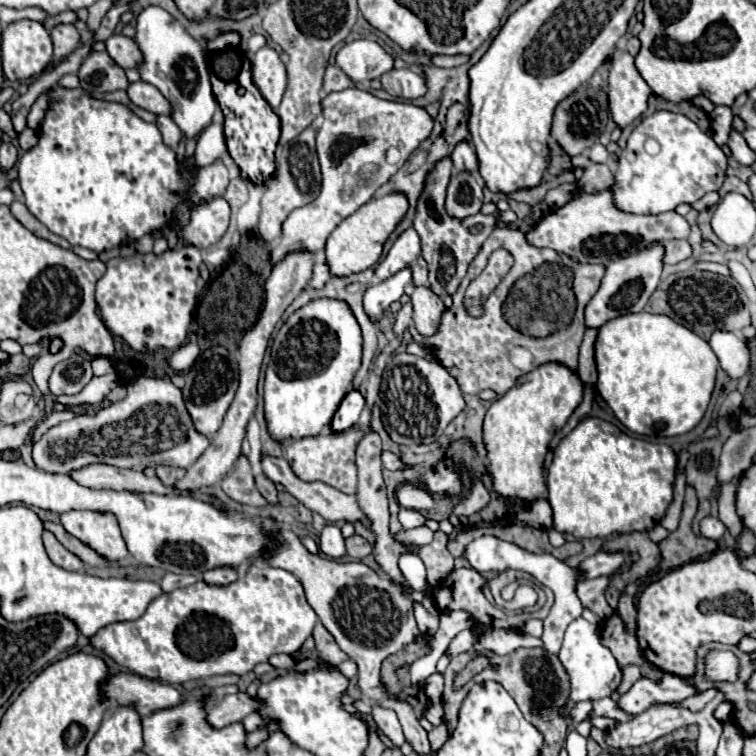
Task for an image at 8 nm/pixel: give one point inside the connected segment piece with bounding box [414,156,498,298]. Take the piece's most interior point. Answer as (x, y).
(449, 245)

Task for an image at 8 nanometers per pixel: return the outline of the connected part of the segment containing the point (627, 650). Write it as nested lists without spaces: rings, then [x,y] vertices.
[[[612,614],[602,622],[601,642],[612,650],[620,668],[628,664],[642,664],[644,656],[640,654],[634,634],[626,632],[626,626],[618,614]]]

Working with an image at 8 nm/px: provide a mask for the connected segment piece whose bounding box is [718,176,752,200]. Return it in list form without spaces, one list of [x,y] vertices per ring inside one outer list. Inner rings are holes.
[[[728,176],[728,178],[724,180],[724,184],[722,184],[722,188],[720,188],[718,192],[720,192],[720,196],[726,196],[728,192],[740,192],[740,194],[744,194],[746,198],[752,200],[750,186],[748,186],[746,182],[742,182],[740,178],[736,178],[736,176]]]

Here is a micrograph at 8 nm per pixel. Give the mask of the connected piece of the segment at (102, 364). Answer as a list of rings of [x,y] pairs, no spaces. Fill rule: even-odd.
[[[94,358],[92,360],[92,370],[96,376],[106,376],[110,372],[114,372],[114,366],[110,362],[110,358]]]

